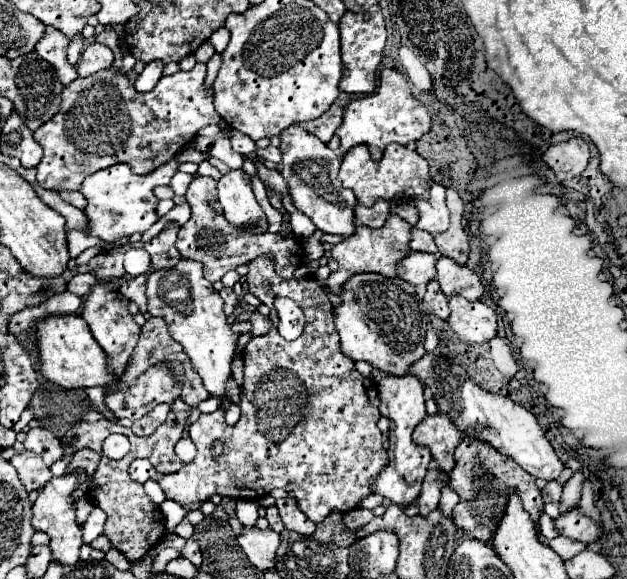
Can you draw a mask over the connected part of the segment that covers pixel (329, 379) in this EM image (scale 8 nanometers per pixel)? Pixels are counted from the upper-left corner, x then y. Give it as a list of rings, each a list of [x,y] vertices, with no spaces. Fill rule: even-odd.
[[[276,276],[276,282],[278,282],[278,284],[276,284],[276,288],[274,288],[274,290],[276,290],[276,296],[274,296],[274,298],[277,296],[288,296],[288,298],[296,300],[296,302],[300,304],[300,308],[304,310],[306,326],[304,326],[304,332],[302,332],[300,338],[296,338],[296,340],[292,340],[292,342],[286,342],[286,340],[278,334],[276,328],[278,316],[273,306],[274,298],[272,298],[270,302],[268,302],[268,300],[260,300],[270,308],[268,318],[272,321],[272,326],[270,330],[268,330],[268,334],[264,334],[264,336],[254,336],[254,338],[246,344],[246,348],[244,348],[244,352],[242,352],[242,358],[244,358],[246,366],[244,366],[244,386],[242,386],[242,394],[240,394],[240,398],[242,398],[242,402],[240,402],[242,416],[240,416],[238,424],[228,426],[228,424],[224,422],[224,410],[216,410],[216,412],[212,412],[212,414],[202,414],[202,416],[190,426],[190,430],[188,430],[192,442],[194,442],[196,448],[198,448],[198,454],[196,454],[196,458],[194,458],[190,464],[186,464],[180,472],[166,475],[159,474],[151,463],[149,463],[148,459],[133,460],[129,466],[128,472],[133,481],[142,484],[147,480],[158,480],[158,484],[162,486],[166,498],[168,498],[168,500],[174,500],[174,502],[178,502],[178,504],[204,502],[204,500],[210,500],[214,494],[220,494],[220,496],[238,496],[238,498],[240,498],[240,496],[242,496],[242,498],[254,498],[254,496],[248,496],[248,494],[240,494],[240,490],[244,490],[244,488],[246,488],[246,492],[252,492],[252,494],[256,492],[256,496],[270,494],[274,488],[284,488],[286,492],[294,492],[294,500],[298,502],[300,510],[302,510],[312,522],[320,524],[320,522],[324,522],[332,512],[348,512],[348,510],[358,508],[358,504],[360,504],[366,496],[372,494],[372,480],[374,480],[374,478],[386,468],[386,464],[388,464],[388,452],[382,448],[382,434],[380,434],[378,426],[376,426],[376,422],[380,420],[380,412],[378,412],[378,392],[376,392],[376,384],[374,384],[370,378],[364,378],[364,376],[354,368],[354,362],[342,354],[342,350],[340,350],[340,338],[338,338],[338,332],[336,332],[336,326],[334,326],[334,308],[332,308],[332,304],[330,304],[326,292],[322,290],[322,286],[320,286],[312,276],[310,276],[310,278],[300,278],[300,280],[296,280],[296,278],[282,280],[282,278]],[[216,440],[220,440],[220,442],[224,444],[224,450],[222,450],[220,456],[212,456],[212,444],[214,444]]]

